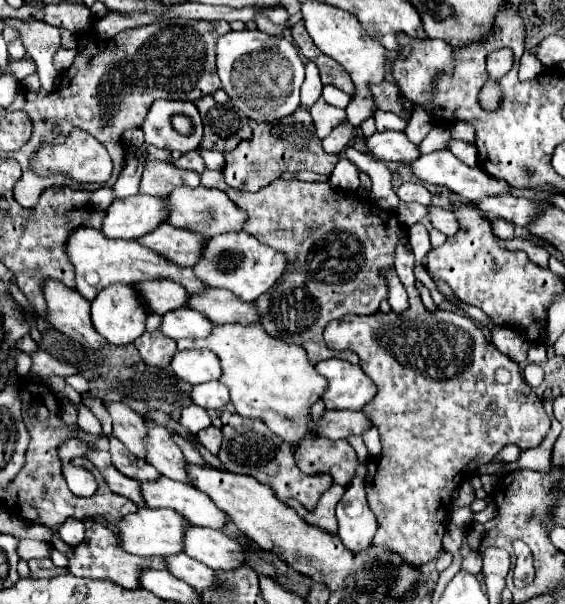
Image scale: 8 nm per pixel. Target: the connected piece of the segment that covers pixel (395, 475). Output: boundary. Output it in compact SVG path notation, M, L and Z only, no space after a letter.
M399 268L399 278L409 294L409 308L401 314L395 314L393 310L391 312L375 312L375 314L369 314L369 316L359 316L359 314L345 314L337 320L330 321L324 331L324 340L327 347L331 350L353 350L359 354L359 366L363 368L363 372L377 384L379 392L377 396L371 400L371 404L367 404L363 410L367 412L367 416L371 416L371 420L375 420L375 426L379 430L379 436L381 436L381 444L383 444L383 450L381 454L377 456L377 460L371 460L367 464L367 478L365 478L365 490L367 490L367 500L369 500L369 508L375 512L377 520L379 520L379 530L373 538L373 544L383 544L383 546L389 546L391 550L399 552L399 556L403 556L407 562L415 564L415 566L423 566L431 560L435 560L439 556L439 552L443 550L441 546L441 538L445 534L445 528L447 528L447 516L449 516L449 504L451 504L451 494L453 490L457 488L459 482L465 480L465 476L469 476L471 472L475 472L479 466L491 462L491 458L507 444L515 444L519 446L521 452L529 450L529 448L535 448L541 444L541 440L545 438L545 434L549 432L549 416L545 414L543 410L543 404L541 400L537 398L537 394L523 382L523 374L517 366L517 362L513 362L509 356L505 356L503 352L499 352L495 348L495 344L491 344L483 332L473 324L473 320L467 316L467 314L459 314L459 312L453 312L453 310L435 310L435 312L429 312L421 298L419 298L419 292L415 290L415 278L413 278L413 268Z

